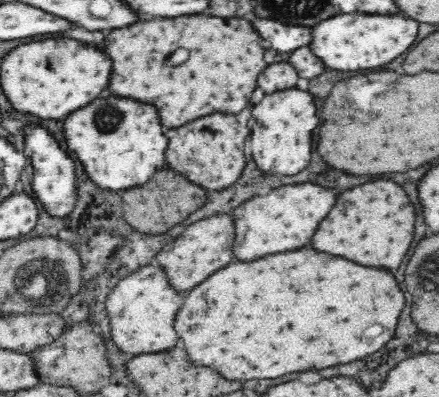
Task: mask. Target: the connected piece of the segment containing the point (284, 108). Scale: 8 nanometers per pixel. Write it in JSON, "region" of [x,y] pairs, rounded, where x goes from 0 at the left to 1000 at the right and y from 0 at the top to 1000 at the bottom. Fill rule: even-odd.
{"region":[[[658,224],[608,239],[572,275],[572,395],[604,441],[677,441],[708,401],[708,335],[727,300],[718,290],[713,249],[699,229]]]}

